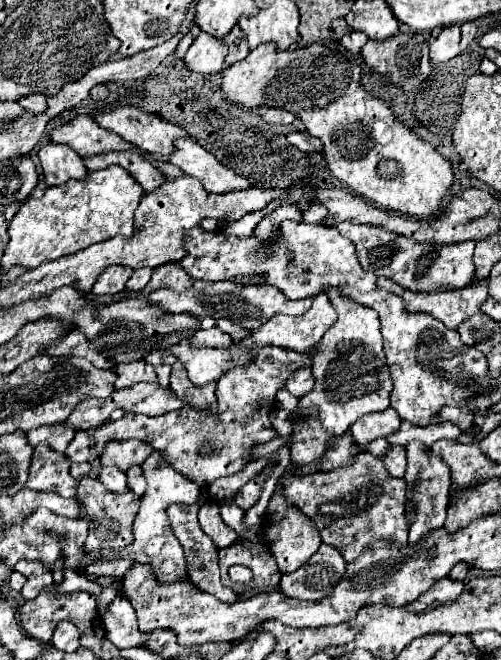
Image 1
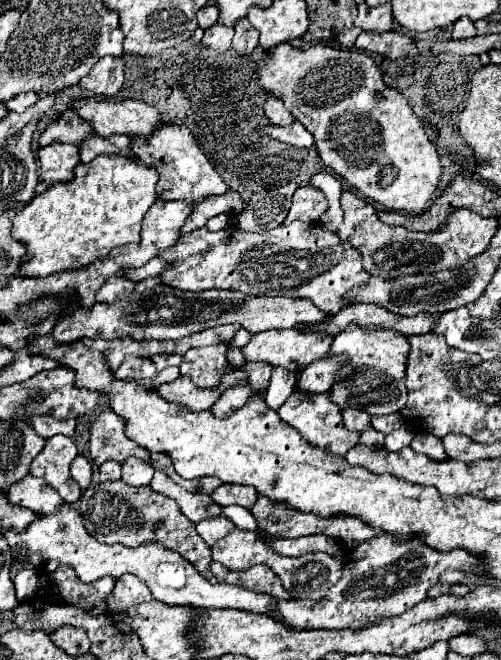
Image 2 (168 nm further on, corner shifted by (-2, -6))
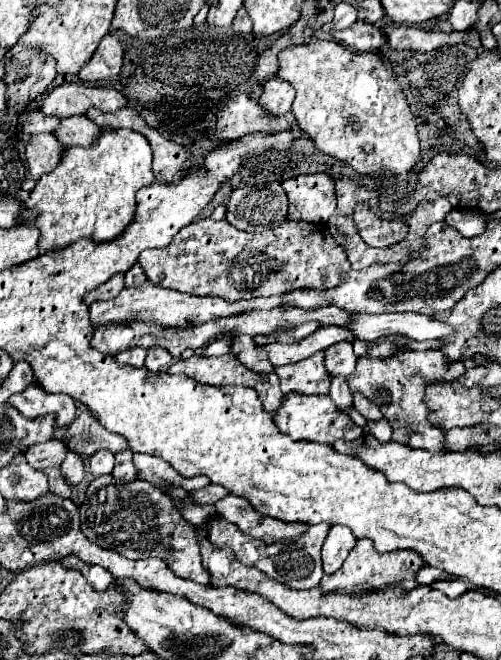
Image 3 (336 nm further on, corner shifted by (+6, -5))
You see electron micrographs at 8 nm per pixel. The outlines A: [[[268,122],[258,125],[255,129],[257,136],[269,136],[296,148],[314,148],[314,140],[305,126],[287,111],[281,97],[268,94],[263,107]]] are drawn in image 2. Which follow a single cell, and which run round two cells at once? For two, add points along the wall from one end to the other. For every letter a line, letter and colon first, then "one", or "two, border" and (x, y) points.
A: two, border (296, 120), (287, 125), (276, 125), (268, 122)

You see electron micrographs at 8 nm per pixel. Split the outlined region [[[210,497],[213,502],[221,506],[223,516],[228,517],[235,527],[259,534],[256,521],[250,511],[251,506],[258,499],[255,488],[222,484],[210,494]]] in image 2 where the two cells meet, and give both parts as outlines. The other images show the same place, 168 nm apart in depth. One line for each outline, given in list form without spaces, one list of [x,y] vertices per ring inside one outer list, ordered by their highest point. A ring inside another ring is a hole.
[[[222,484],[210,494],[210,497],[221,508],[233,505],[251,509],[258,499],[258,494],[255,488],[250,486]]]
[[[230,505],[228,507],[222,507],[222,514],[223,516],[228,517],[238,529],[247,529],[259,534],[256,521],[252,516],[250,509]]]

